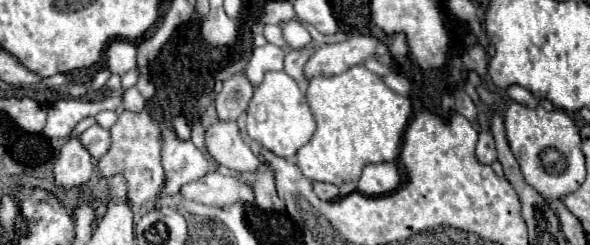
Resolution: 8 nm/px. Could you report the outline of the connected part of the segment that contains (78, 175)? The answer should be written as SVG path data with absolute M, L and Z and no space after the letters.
M70 139L58 155L54 181L60 187L82 187L92 175L92 157L78 139Z

